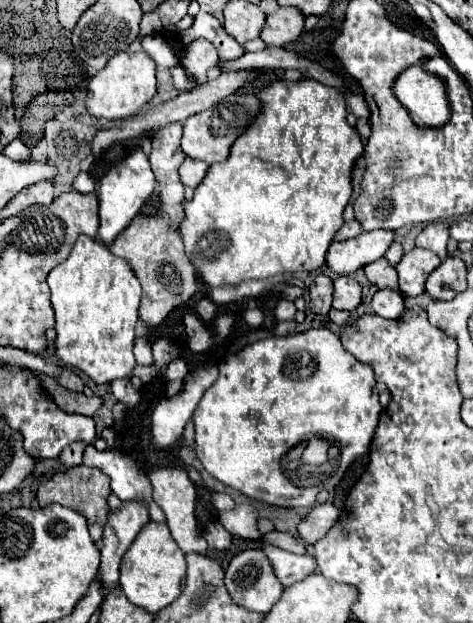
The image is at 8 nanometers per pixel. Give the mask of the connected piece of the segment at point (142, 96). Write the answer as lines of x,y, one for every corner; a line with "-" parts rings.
146,51
116,53
104,69
100,69
88,83
86,109
98,119
126,119
136,115
156,95
156,63

